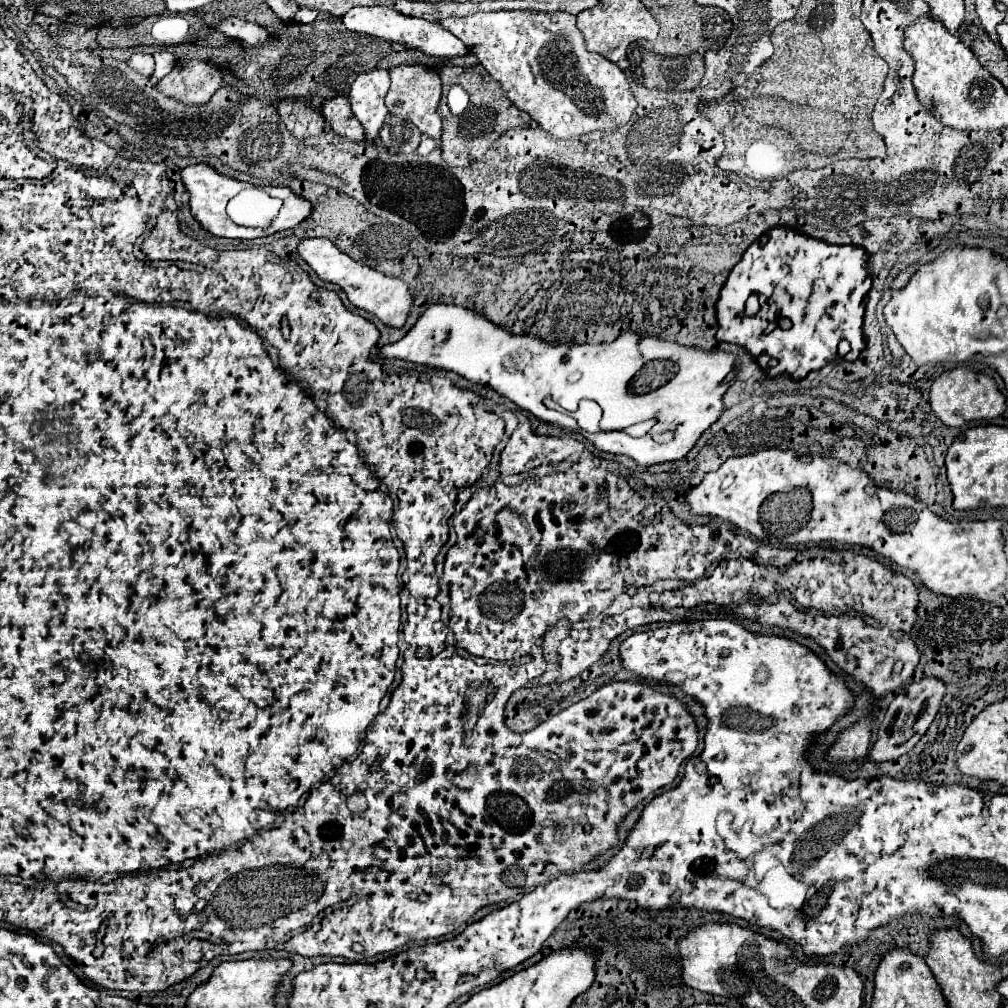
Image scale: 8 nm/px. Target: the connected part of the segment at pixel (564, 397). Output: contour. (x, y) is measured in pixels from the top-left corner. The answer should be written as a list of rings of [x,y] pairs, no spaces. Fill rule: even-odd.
[[[435,304],[435,306],[429,306],[419,318],[417,322],[413,324],[413,328],[397,342],[393,344],[385,344],[381,346],[379,354],[383,358],[401,358],[401,360],[407,360],[407,362],[417,362],[417,364],[425,364],[425,366],[433,366],[433,368],[441,368],[441,370],[449,370],[449,372],[455,372],[463,378],[467,378],[469,382],[473,384],[485,384],[489,388],[493,388],[497,394],[505,396],[507,400],[515,402],[521,410],[533,414],[535,418],[543,420],[543,400],[545,398],[551,398],[553,402],[557,402],[561,408],[565,410],[575,410],[577,404],[587,398],[587,400],[593,400],[601,406],[603,410],[603,416],[601,416],[601,422],[599,422],[599,428],[603,432],[613,432],[613,430],[625,430],[627,426],[633,426],[633,424],[639,424],[639,422],[645,422],[649,418],[657,418],[657,424],[649,430],[649,434],[645,436],[645,444],[633,444],[629,446],[629,458],[637,462],[637,466],[653,466],[653,464],[663,464],[663,462],[673,462],[673,460],[681,460],[693,446],[695,442],[699,440],[699,436],[721,416],[721,410],[723,410],[723,402],[721,402],[721,396],[727,392],[727,388],[735,382],[735,376],[737,376],[737,370],[735,370],[735,356],[733,354],[727,354],[727,352],[705,352],[705,350],[699,350],[699,348],[685,348],[685,346],[679,346],[679,344],[577,344],[577,346],[549,346],[545,344],[543,340],[537,340],[533,336],[515,336],[499,326],[493,326],[489,320],[485,320],[483,316],[477,316],[475,312],[469,312],[467,308],[463,306],[447,306],[447,304]],[[663,432],[671,432],[673,434],[673,440],[671,442],[655,442],[653,440],[653,434],[663,434]]]

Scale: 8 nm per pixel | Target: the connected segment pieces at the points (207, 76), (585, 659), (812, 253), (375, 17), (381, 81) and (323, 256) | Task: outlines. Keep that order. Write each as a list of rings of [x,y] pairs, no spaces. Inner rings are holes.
[[[181,60],[157,88],[187,106],[203,106],[221,88],[221,74],[215,66],[203,60]]]
[[[573,630],[569,632],[567,638],[561,640],[561,646],[559,646],[559,672],[561,676],[556,680],[556,682],[564,682],[581,674],[583,670],[587,670],[593,662],[597,662],[605,652],[589,652],[589,630]]]
[[[773,228],[747,248],[743,260],[739,260],[737,266],[731,270],[717,302],[719,330],[715,338],[719,342],[743,346],[753,356],[753,360],[765,370],[769,378],[787,372],[793,380],[801,380],[807,376],[807,372],[823,368],[825,364],[837,360],[837,346],[843,338],[847,338],[851,344],[849,362],[857,360],[857,356],[865,348],[861,326],[863,326],[863,312],[865,312],[869,290],[871,290],[871,276],[869,272],[865,272],[865,252],[861,252],[861,248],[833,246],[809,238],[805,234],[799,234],[791,228]],[[751,294],[757,294],[763,306],[763,310],[757,316],[745,314],[745,300]],[[785,306],[789,306],[785,318],[793,322],[791,328],[781,328],[779,324]]]
[[[381,6],[381,8],[351,8],[341,20],[349,30],[363,32],[363,34],[369,34],[369,36],[375,36],[381,40],[397,42],[405,48],[419,50],[425,56],[447,58],[447,56],[465,56],[467,54],[465,44],[459,42],[451,32],[441,28],[437,22],[429,22],[423,18],[411,18],[411,16],[405,16],[405,14],[395,12],[391,8],[385,8],[385,6]]]
[[[371,70],[361,76],[351,86],[349,102],[355,118],[361,122],[367,140],[375,140],[383,120],[387,116],[387,108],[383,98],[389,90],[389,70]]]
[[[327,238],[301,240],[297,246],[297,252],[317,272],[317,276],[321,280],[341,286],[341,290],[347,294],[347,298],[353,306],[375,314],[387,326],[401,328],[405,324],[407,312],[411,310],[411,294],[403,280],[385,276],[383,272],[377,272],[373,268],[367,268],[367,266],[351,260],[347,254],[343,254],[339,248],[335,248]]]

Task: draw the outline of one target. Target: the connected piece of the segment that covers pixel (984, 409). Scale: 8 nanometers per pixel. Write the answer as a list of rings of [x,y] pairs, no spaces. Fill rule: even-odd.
[[[959,366],[953,370],[943,372],[933,384],[931,384],[931,410],[935,416],[949,428],[961,428],[967,422],[973,420],[995,420],[1005,412],[1005,396],[999,392],[995,380],[983,372],[975,372],[971,368]]]

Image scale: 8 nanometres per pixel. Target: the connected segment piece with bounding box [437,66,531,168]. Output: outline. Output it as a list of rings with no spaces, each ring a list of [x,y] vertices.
[[[447,66],[447,68],[439,68],[439,76],[443,80],[443,96],[447,96],[447,90],[453,84],[459,84],[471,98],[467,110],[461,116],[453,116],[447,108],[445,98],[441,98],[439,102],[439,116],[443,120],[443,136],[441,136],[441,152],[443,152],[443,160],[449,166],[469,166],[473,162],[483,160],[485,152],[489,148],[493,148],[493,144],[511,128],[529,128],[531,126],[531,118],[527,112],[519,110],[517,106],[513,106],[501,92],[501,86],[485,72],[483,66],[475,66],[475,68],[455,68],[455,66]]]

